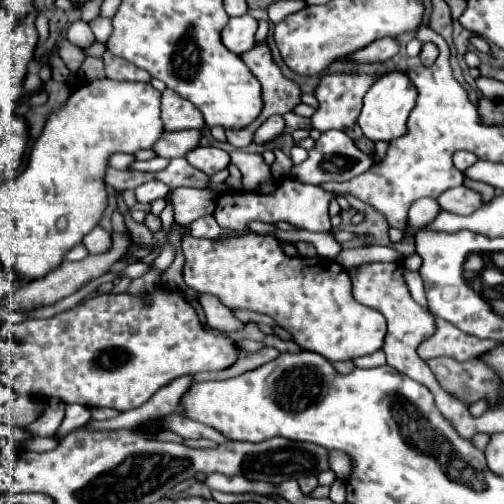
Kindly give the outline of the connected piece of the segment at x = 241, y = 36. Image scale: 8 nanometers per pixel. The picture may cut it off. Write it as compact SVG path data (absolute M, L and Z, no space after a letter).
M243 14L227 22L227 26L221 32L221 40L231 52L243 54L249 48L253 48L255 32L257 32L257 20L251 14Z

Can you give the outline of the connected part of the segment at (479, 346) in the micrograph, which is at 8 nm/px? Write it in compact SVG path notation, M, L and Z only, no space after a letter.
M435 318L435 322L437 322L437 332L429 340L425 340L417 350L421 360L449 356L449 358L455 358L459 362L465 362L469 358L479 358L487 350L493 350L493 348L503 344L503 342L481 340L475 336L463 334L453 324L441 320L441 318Z

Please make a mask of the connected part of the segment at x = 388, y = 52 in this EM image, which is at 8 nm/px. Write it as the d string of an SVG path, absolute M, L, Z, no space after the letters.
M381 38L367 48L355 52L351 58L357 62L377 62L377 60L387 60L399 52L399 40L397 38Z

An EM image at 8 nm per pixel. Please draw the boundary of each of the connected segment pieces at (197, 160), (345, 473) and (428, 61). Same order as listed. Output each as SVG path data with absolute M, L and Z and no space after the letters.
M197 146L185 156L185 160L193 168L197 168L209 176L213 176L215 172L229 166L229 154L221 148L215 148L215 146Z
M333 450L329 452L329 466L335 472L336 477L341 480L347 480L352 471L350 457L341 451Z
M431 42L429 44L423 44L423 50L419 54L423 66L431 66L437 60L437 56L439 56L439 50L437 50L435 44L431 44Z

